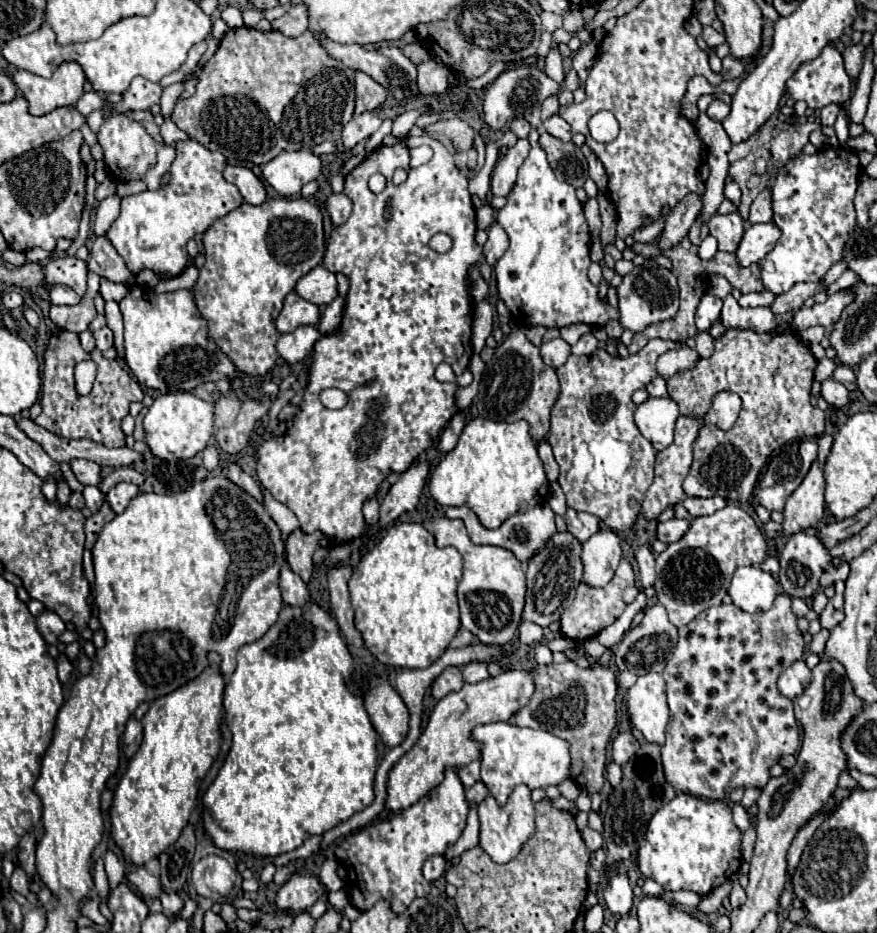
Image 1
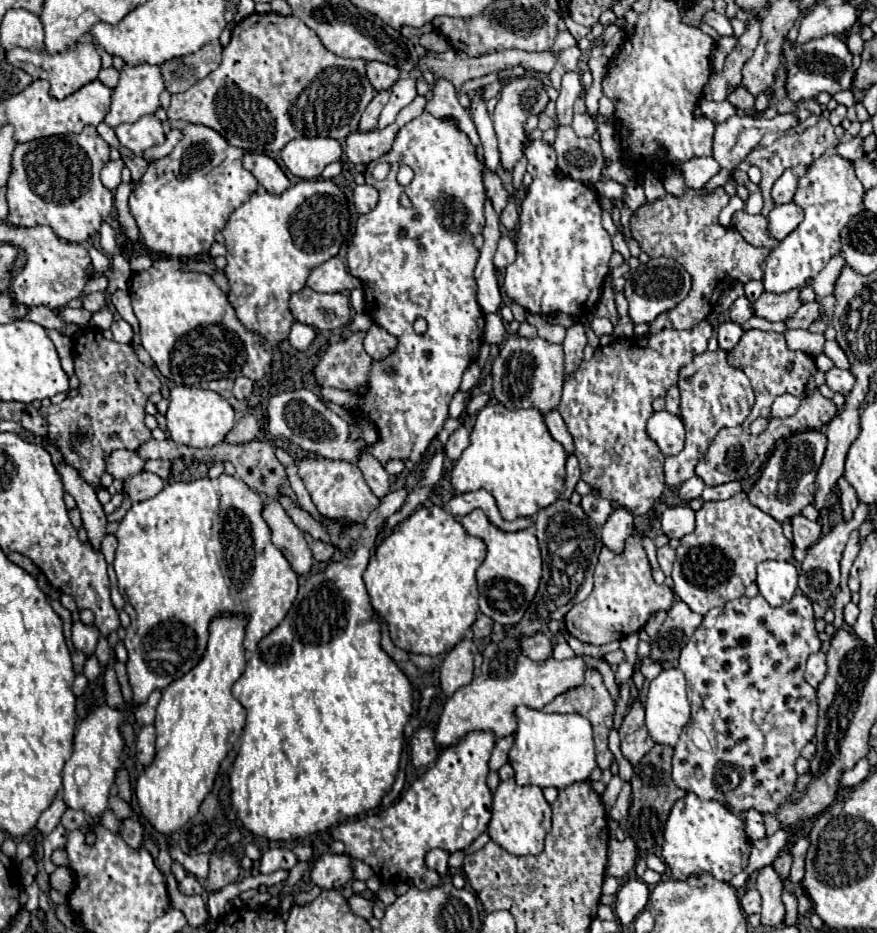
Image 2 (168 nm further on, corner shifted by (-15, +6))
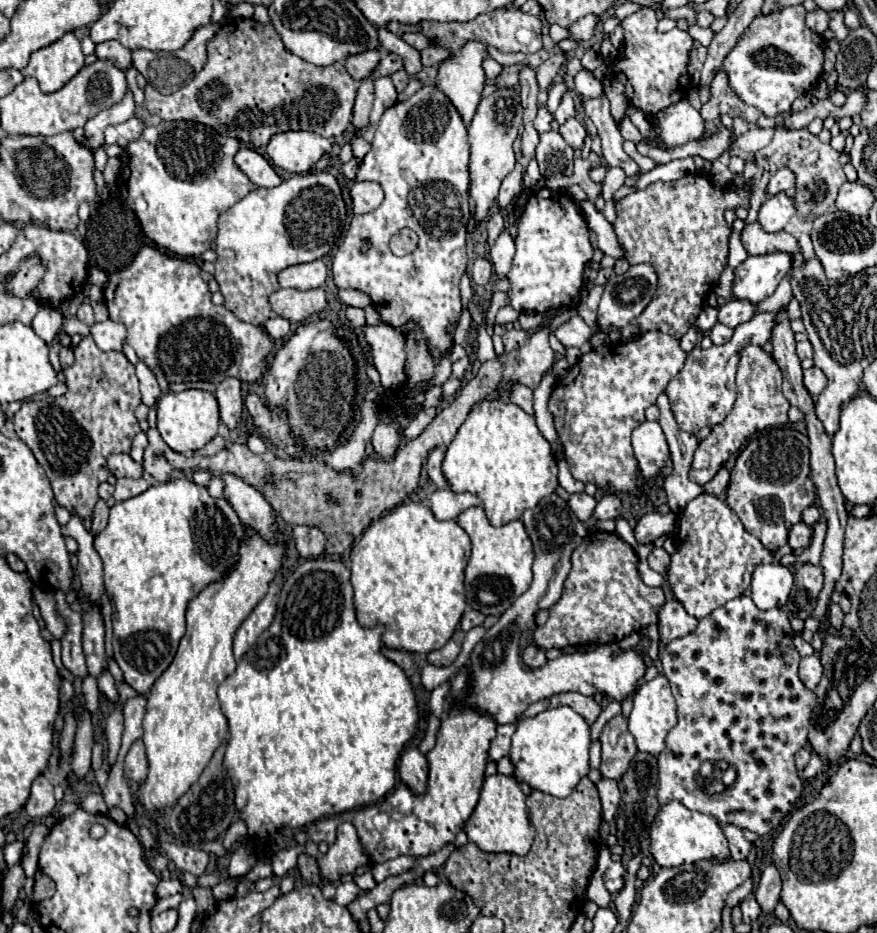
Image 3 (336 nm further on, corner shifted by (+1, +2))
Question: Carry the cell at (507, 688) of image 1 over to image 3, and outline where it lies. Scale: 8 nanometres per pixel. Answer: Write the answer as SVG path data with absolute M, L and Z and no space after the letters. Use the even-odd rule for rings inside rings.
M550 494L542 498L534 508L526 510L522 522L536 552L532 566L534 580L530 588L520 598L516 598L516 602L474 646L470 654L472 694L468 696L466 704L478 708L484 714L490 714L498 724L510 724L516 722L532 702L546 700L560 692L580 692L584 696L600 692L618 702L632 698L638 680L646 674L646 662L638 650L622 652L614 644L606 644L598 646L594 652L564 654L556 660L548 660L546 666L536 670L524 666L522 650L528 644L526 636L530 636L536 626L536 612L538 608L550 608L560 600L564 580L570 572L570 554L584 540L588 530L568 508L566 500L562 500L558 494Z

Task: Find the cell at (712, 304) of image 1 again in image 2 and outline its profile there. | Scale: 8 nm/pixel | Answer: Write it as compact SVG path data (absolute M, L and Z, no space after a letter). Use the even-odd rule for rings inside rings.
M706 316L692 330L662 330L658 334L650 334L646 338L622 338L608 346L598 346L590 360L582 360L580 368L566 376L564 392L558 412L562 414L568 432L576 444L576 456L582 470L582 480L596 490L596 494L604 496L610 502L616 502L620 508L626 508L634 516L646 514L652 504L664 492L664 460L666 456L660 452L658 444L646 432L646 420L652 416L652 402L658 396L678 382L678 370L686 366L694 354L706 350L708 340L712 336L710 316Z

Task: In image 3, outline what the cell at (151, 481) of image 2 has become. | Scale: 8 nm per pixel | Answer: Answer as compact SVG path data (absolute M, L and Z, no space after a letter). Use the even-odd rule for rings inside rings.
M118 478L116 480L116 492L114 492L114 498L116 502L122 502L122 500L128 500L128 498L134 498L138 494L142 494L144 490L150 488L150 482L146 478Z

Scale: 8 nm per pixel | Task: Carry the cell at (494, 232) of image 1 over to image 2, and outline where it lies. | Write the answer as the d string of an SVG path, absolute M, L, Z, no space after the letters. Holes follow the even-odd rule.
M504 234L498 242L498 250L496 250L496 256L494 256L494 266L498 270L502 270L508 264L512 264L512 260L516 260L516 238L512 234Z

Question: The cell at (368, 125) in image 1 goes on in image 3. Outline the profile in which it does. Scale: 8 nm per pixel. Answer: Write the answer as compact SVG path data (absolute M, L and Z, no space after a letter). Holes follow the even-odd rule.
M364 78L360 82L358 94L356 94L356 104L354 104L354 120L352 120L354 128L364 130L368 126L368 114L372 110L372 102L374 102L374 80Z

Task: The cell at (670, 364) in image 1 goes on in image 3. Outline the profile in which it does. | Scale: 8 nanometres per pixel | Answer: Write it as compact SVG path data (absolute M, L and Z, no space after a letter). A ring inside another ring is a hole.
M776 312L756 314L756 316L752 316L752 320L740 324L734 330L734 336L728 342L724 342L722 346L712 346L708 350L696 346L694 350L690 350L686 354L684 368L678 372L678 376L674 380L668 382L668 388L666 388L672 414L674 414L680 430L696 434L700 428L720 424L728 416L728 412L732 410L734 400L736 400L734 378L736 378L736 366L740 360L740 352L748 344L754 344L754 346L766 344L774 322L776 322Z

